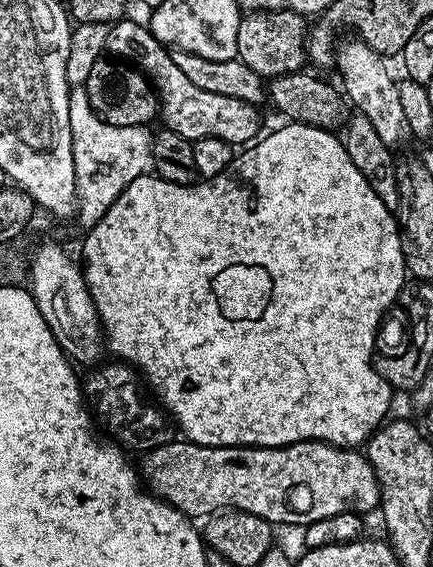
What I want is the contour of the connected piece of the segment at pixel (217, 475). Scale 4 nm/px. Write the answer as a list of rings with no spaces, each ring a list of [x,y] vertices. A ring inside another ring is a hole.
[[[173,439],[165,447],[157,447],[146,454],[142,461],[141,473],[146,488],[159,500],[192,519],[206,519],[212,513],[240,509],[270,521],[275,527],[305,527],[317,519],[329,519],[329,515],[341,515],[348,511],[367,515],[370,509],[378,510],[381,505],[379,480],[366,456],[358,448],[343,449],[340,445],[330,445],[328,441],[298,441],[281,447],[252,447],[200,445],[197,441]]]

